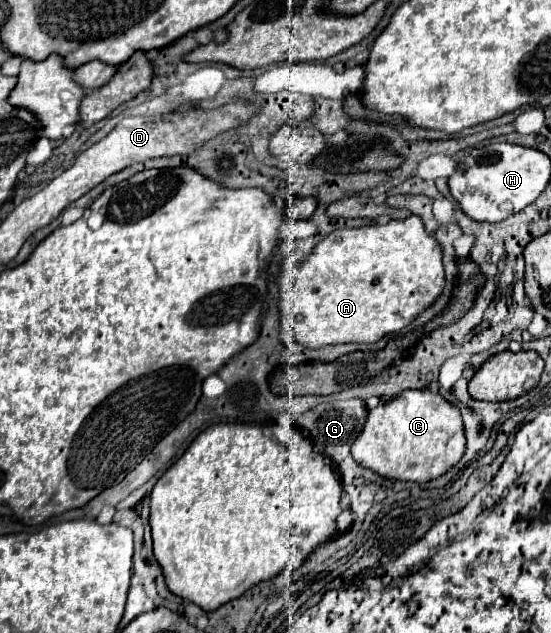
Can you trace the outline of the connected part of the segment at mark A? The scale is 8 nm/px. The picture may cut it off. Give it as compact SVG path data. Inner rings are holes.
M410 215L402 221L390 221L386 225L366 225L366 227L358 227L358 229L340 229L340 231L332 231L324 241L320 241L314 249L314 253L298 263L298 265L290 265L288 261L284 263L282 267L282 337L284 337L284 343L290 345L290 339L304 345L304 347L310 347L310 349L322 349L326 345L340 345L340 343L378 343L382 337L386 337L388 333L398 333L402 331L404 327L408 327L410 323L414 323L422 311L426 311L428 307L432 307L438 297L442 295L444 291L444 265L442 265L442 259L444 259L444 253L442 253L442 247L438 247L438 241L424 229L424 223L418 215Z

